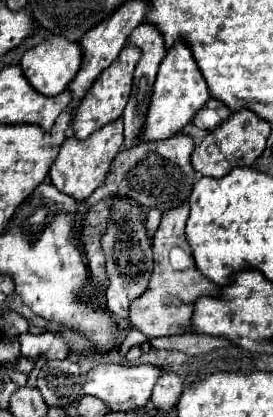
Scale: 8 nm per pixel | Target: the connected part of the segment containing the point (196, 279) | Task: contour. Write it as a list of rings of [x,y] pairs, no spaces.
[[[182,204],[174,210],[162,214],[160,228],[154,234],[154,266],[148,290],[132,302],[130,306],[130,322],[136,330],[146,334],[148,338],[158,336],[176,336],[190,328],[192,324],[192,302],[200,296],[220,296],[220,288],[210,282],[194,264],[192,250],[188,246],[188,238],[184,234],[188,220],[188,204]]]

